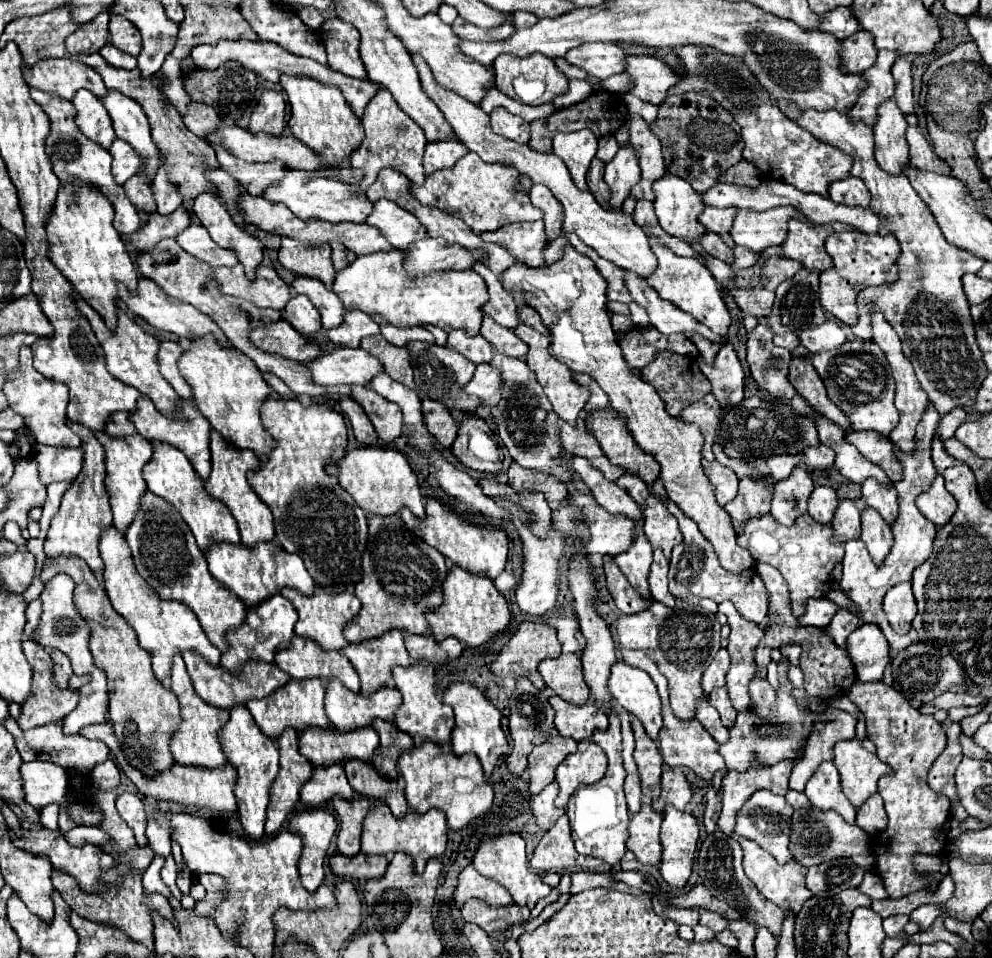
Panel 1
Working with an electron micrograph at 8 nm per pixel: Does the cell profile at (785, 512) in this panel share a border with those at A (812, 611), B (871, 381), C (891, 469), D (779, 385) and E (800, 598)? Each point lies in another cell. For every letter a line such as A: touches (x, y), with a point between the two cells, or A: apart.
A: apart
B: apart
C: apart
D: apart
E: touches (782, 523)

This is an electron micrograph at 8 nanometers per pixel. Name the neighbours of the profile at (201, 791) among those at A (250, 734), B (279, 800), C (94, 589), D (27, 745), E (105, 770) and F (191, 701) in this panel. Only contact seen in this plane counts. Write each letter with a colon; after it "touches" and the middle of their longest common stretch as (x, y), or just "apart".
A: touches (235, 784)
B: apart
C: touches (129, 760)
D: touches (96, 739)
E: touches (116, 764)
F: touches (200, 765)

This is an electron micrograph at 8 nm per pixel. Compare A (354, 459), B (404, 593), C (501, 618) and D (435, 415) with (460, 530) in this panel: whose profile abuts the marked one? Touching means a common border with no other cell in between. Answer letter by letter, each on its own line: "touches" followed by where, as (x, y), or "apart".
A: touches (413, 513)
B: touches (423, 539)
C: touches (471, 572)
D: apart

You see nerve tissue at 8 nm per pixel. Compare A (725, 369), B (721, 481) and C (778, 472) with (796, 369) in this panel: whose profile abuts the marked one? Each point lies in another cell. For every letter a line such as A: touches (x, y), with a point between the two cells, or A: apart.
A: apart
B: apart
C: apart

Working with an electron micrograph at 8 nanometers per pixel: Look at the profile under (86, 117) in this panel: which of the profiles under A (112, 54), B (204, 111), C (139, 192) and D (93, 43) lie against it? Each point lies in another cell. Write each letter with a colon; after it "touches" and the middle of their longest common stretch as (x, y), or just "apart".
A: apart
B: apart
C: apart
D: apart

